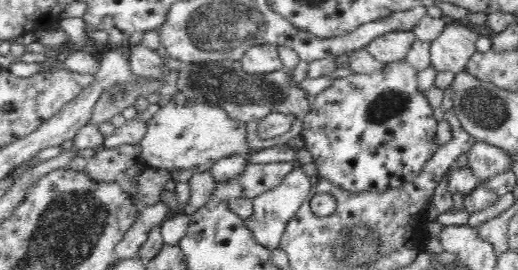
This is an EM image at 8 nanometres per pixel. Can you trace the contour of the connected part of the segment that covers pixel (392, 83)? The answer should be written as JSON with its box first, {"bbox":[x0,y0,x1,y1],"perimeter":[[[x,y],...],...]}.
{"bbox":[300,60,439,192],"perimeter":[[[405,60],[388,62],[380,71],[370,72],[370,74],[362,72],[346,78],[336,78],[336,80],[334,80],[334,84],[332,84],[330,88],[326,88],[324,92],[320,92],[314,98],[313,110],[302,118],[303,131],[300,137],[304,140],[304,148],[312,155],[313,162],[318,170],[317,175],[321,179],[330,180],[331,184],[334,184],[348,192],[384,192],[394,188],[402,188],[406,186],[406,184],[410,184],[414,178],[418,178],[422,172],[422,168],[426,165],[426,162],[432,159],[434,152],[439,148],[438,145],[434,144],[438,122],[434,119],[434,110],[430,107],[426,94],[420,93],[420,91],[418,91],[418,87],[416,87],[416,74],[418,72],[420,71],[414,69],[414,67]]]}

